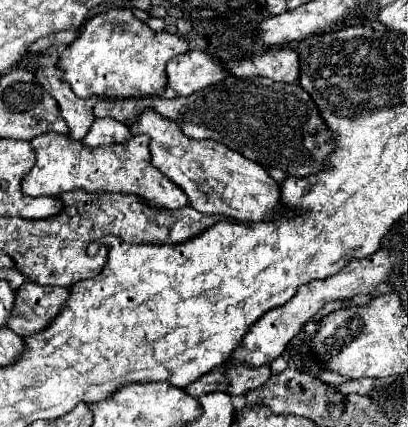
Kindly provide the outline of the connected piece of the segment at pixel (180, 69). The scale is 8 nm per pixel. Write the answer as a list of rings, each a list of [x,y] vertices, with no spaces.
[[[189,50],[181,56],[175,56],[167,64],[167,86],[181,96],[191,96],[201,88],[217,84],[227,76],[221,64],[215,64],[213,58],[201,50]]]

